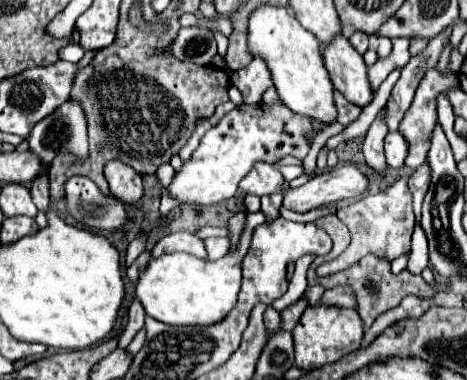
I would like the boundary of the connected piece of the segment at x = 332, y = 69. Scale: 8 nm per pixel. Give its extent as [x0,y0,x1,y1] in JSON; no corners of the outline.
[323,34,373,106]

